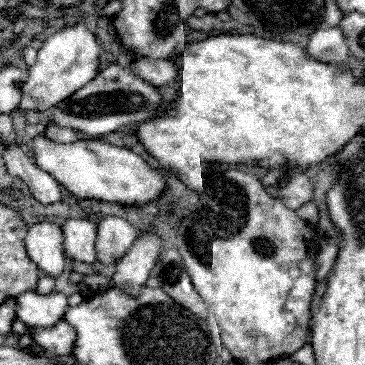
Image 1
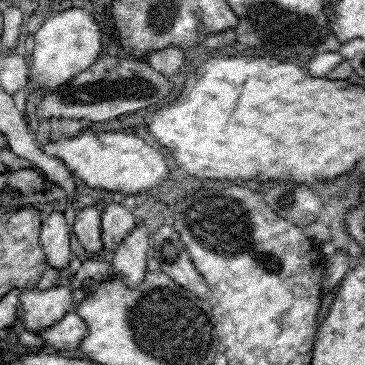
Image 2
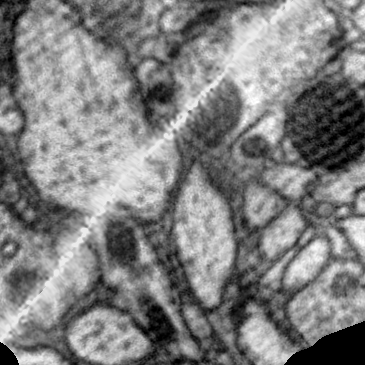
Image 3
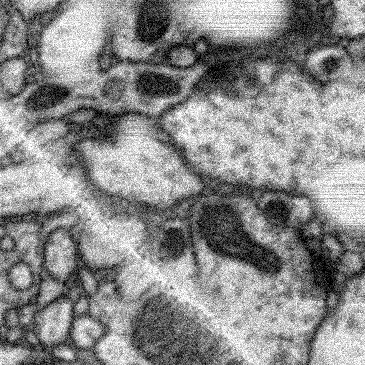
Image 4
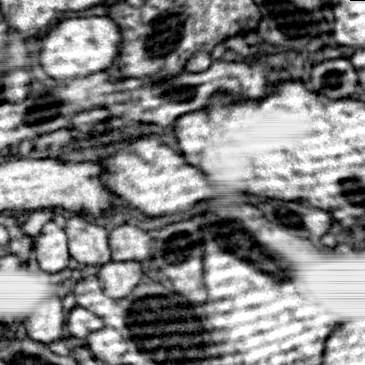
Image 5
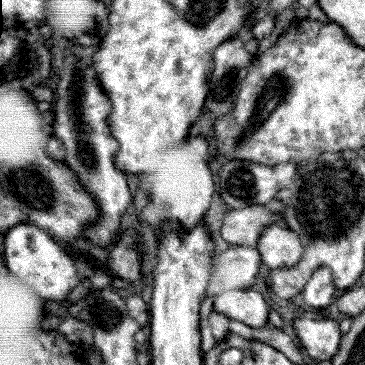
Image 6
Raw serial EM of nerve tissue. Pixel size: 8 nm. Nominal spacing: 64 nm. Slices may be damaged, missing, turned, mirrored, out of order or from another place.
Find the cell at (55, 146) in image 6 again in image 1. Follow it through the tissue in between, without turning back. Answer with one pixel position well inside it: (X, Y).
(162, 73)

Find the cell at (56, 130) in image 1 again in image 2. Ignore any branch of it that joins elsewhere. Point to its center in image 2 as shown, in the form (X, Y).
(59, 129)

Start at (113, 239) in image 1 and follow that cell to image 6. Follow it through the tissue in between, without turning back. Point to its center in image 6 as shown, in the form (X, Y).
(241, 225)

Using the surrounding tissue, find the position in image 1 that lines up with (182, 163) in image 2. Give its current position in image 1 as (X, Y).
(188, 180)

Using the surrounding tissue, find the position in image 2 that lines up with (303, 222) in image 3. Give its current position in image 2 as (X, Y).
(89, 259)

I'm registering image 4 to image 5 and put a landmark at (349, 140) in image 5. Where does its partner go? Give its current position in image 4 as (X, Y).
(350, 126)

